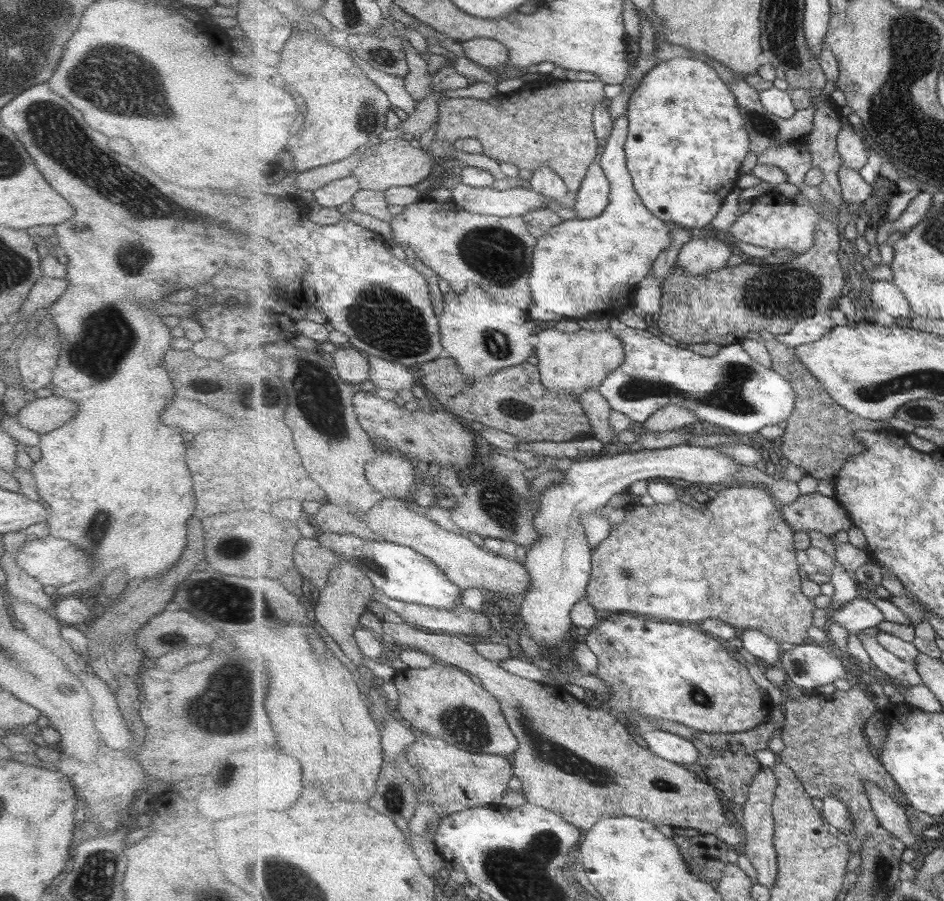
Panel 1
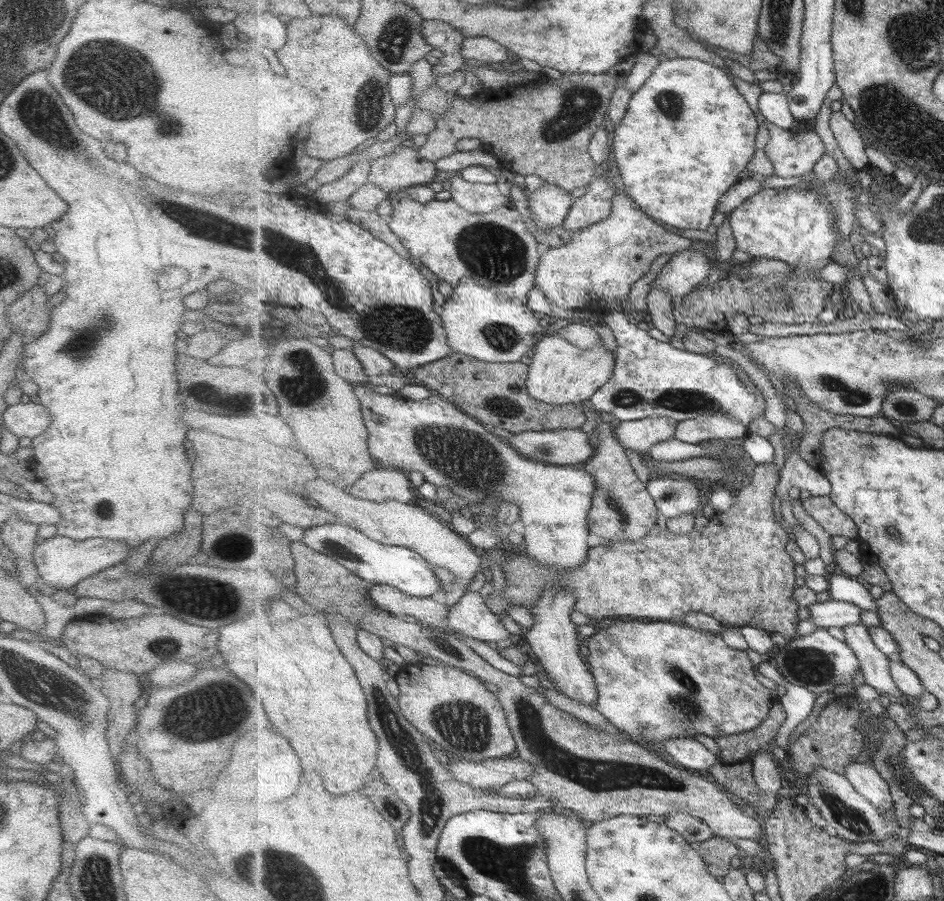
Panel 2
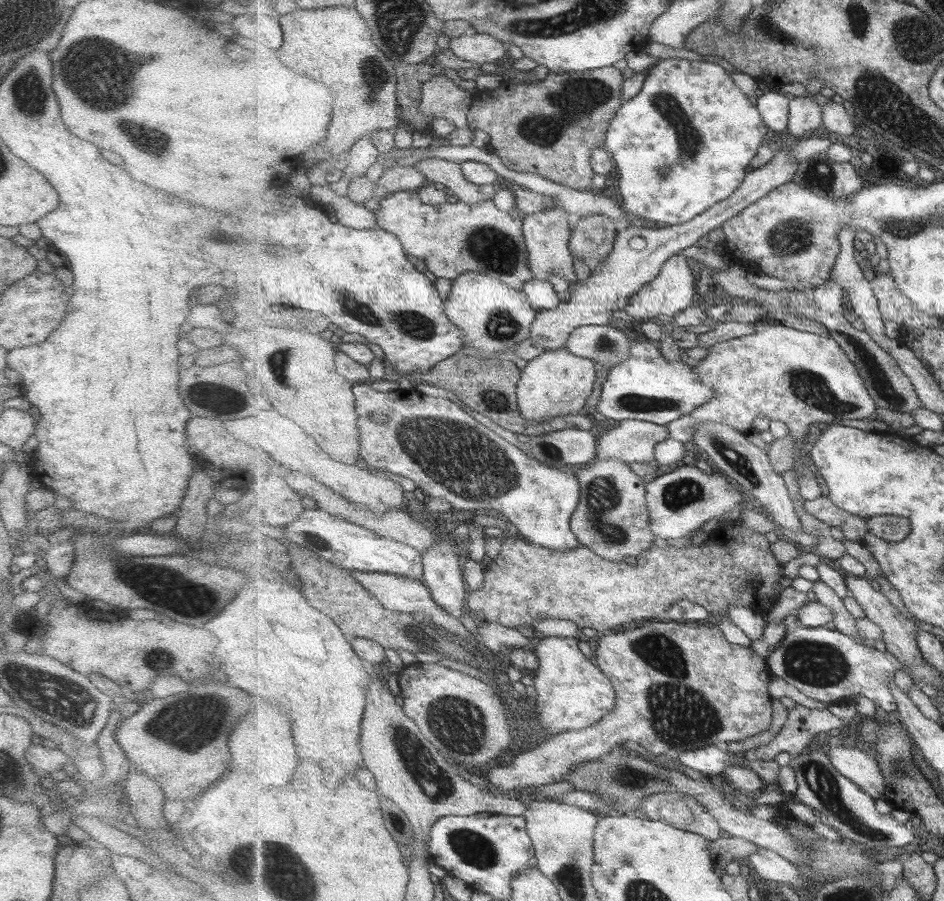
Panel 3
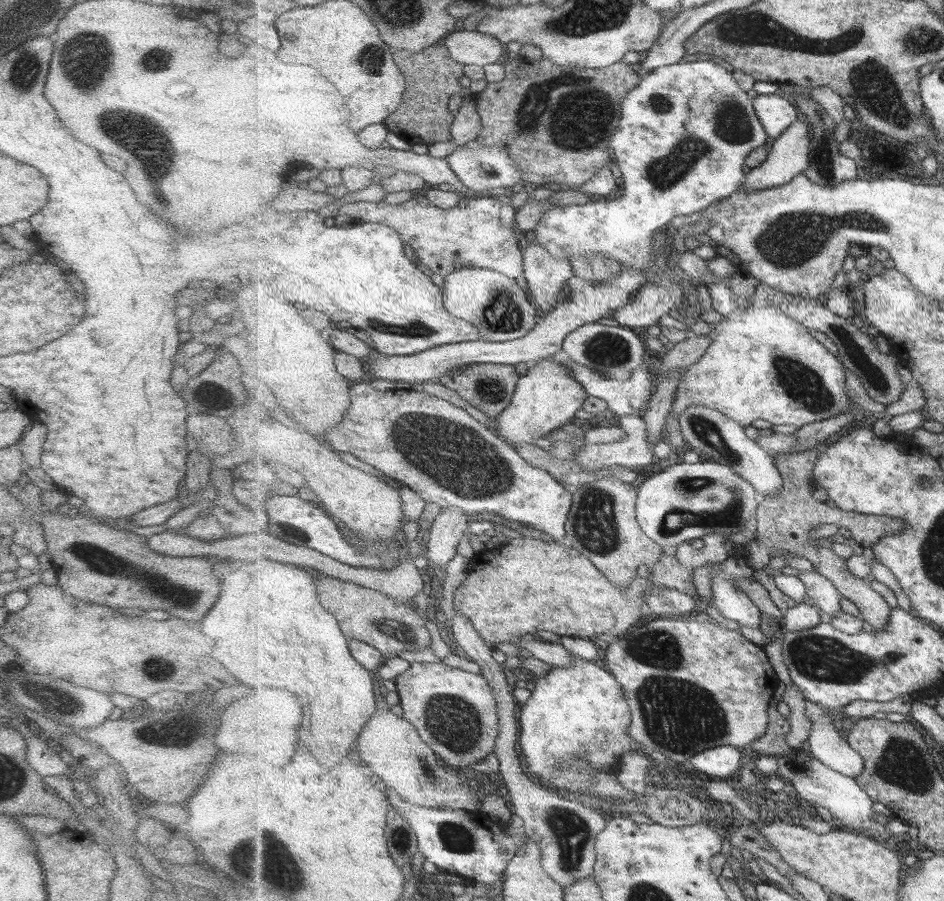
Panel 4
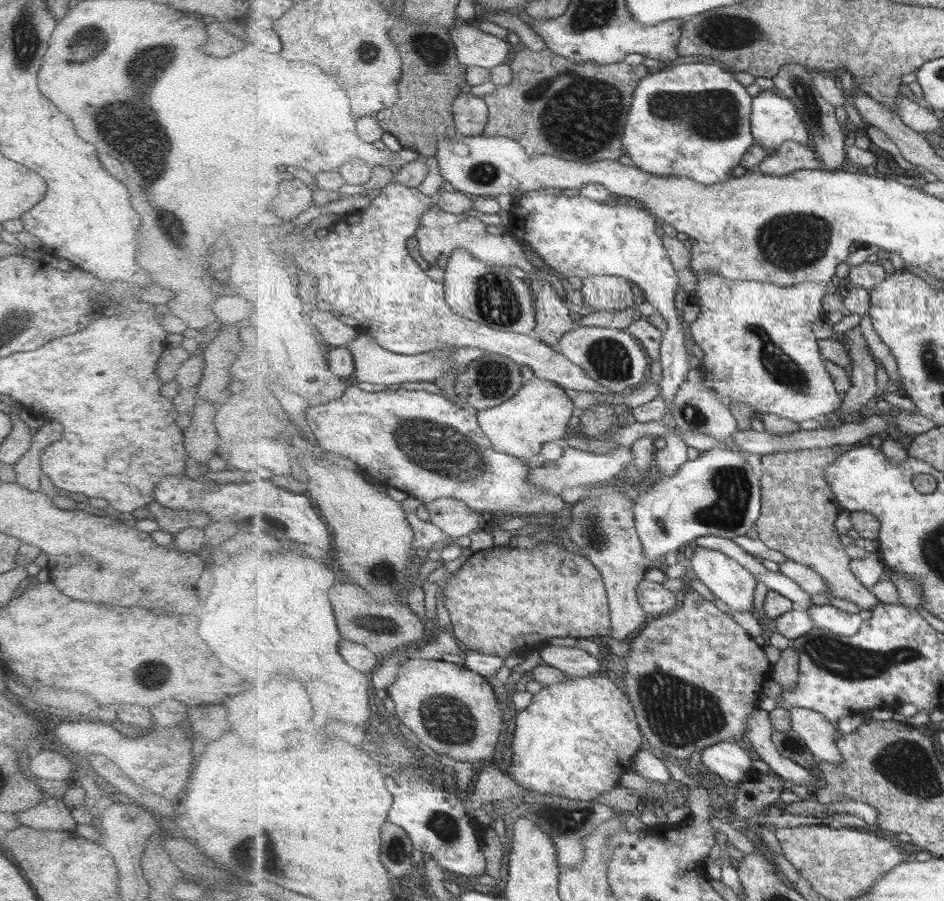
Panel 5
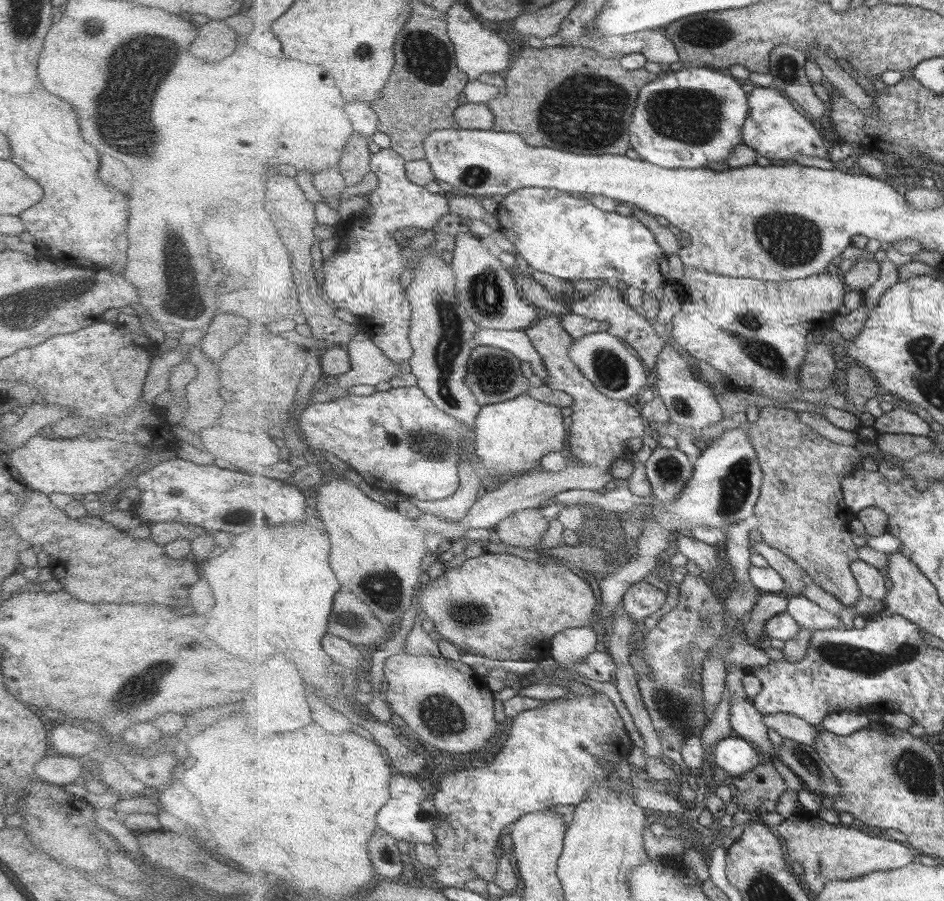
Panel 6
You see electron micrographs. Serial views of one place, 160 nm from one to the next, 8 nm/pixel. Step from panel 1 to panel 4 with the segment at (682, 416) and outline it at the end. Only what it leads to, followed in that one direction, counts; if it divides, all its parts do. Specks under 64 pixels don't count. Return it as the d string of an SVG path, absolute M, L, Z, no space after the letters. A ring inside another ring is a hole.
M637 414L625 415L621 426L627 436L611 444L588 444L574 456L585 470L597 472L610 466L623 466L639 470L657 460L648 443L648 428L645 418Z

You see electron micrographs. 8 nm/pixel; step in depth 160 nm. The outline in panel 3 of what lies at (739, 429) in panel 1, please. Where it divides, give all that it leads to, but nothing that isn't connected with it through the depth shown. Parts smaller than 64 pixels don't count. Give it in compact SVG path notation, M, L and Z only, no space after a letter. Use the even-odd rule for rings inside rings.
M646 337L636 338L632 340L632 357L608 370L597 410L614 421L637 420L667 426L716 395L712 386L705 386L696 378L693 364L681 360L669 362L659 343Z

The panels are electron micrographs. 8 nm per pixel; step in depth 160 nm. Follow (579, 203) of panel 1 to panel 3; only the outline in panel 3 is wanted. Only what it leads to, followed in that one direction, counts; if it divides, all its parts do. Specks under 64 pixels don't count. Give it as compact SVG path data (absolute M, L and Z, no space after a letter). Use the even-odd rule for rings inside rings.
M605 215L586 216L572 231L570 249L589 267L613 252L621 225Z

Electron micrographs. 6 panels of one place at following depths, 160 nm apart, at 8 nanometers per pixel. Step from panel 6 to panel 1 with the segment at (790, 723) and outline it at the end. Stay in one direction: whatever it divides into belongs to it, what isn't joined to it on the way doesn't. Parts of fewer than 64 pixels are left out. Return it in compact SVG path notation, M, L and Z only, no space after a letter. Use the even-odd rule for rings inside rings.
M865 779L864 785L880 826L885 827L895 838L910 848L915 844L915 835L910 831L906 808L902 802L887 794L874 780Z

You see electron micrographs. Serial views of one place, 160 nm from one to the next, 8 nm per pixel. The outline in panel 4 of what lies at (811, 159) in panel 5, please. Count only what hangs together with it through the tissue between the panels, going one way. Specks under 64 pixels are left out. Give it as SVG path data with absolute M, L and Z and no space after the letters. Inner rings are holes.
M800 113L800 118L783 132L783 135L771 142L768 160L758 168L751 170L743 187L748 191L760 191L764 188L785 186L792 182L797 176L805 173L809 169L810 147L812 144L812 134L810 126L804 114Z

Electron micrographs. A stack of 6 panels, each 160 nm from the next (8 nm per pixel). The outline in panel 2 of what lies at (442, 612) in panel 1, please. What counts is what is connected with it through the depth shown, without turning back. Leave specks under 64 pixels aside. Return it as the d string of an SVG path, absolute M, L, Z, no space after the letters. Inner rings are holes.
M469 591L455 606L450 607L447 629L493 646L511 638L511 632L486 605L486 598L479 591Z

